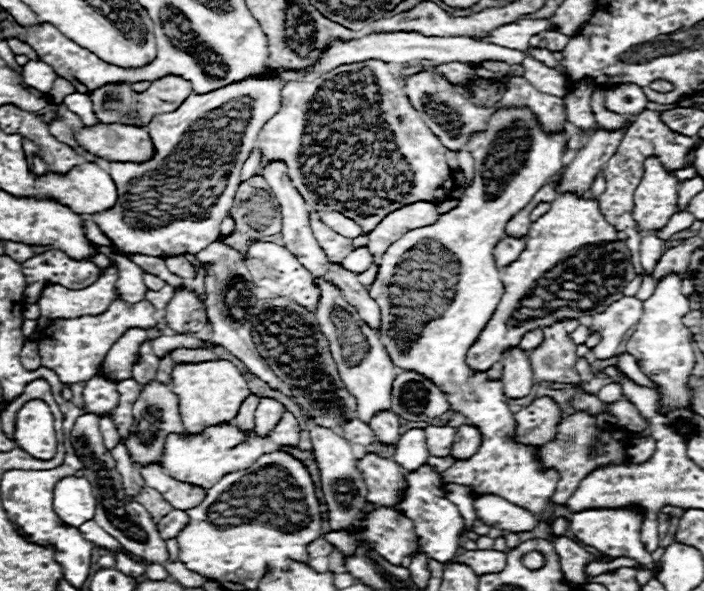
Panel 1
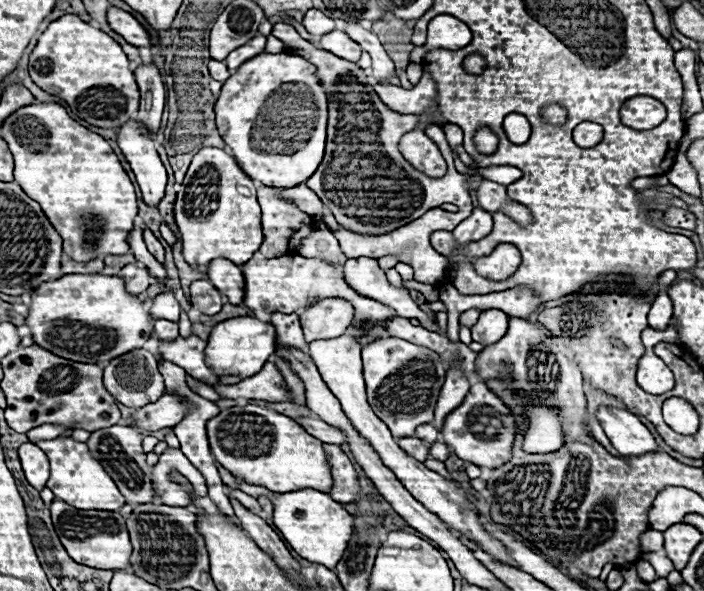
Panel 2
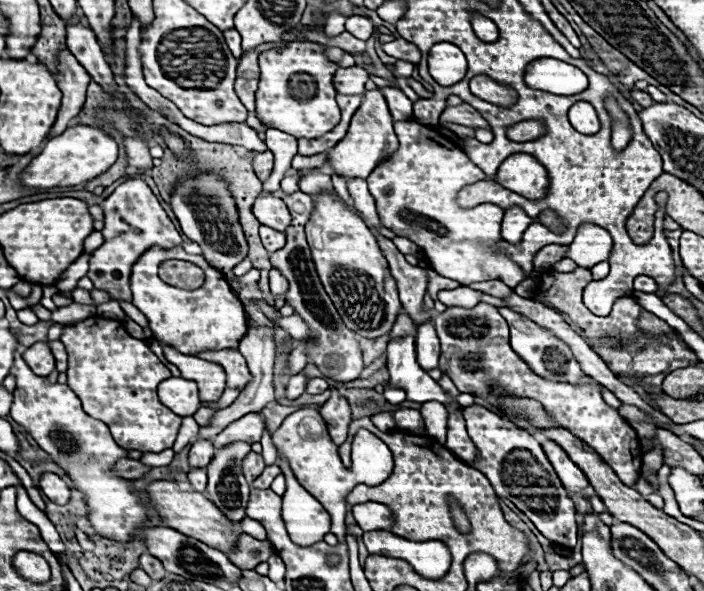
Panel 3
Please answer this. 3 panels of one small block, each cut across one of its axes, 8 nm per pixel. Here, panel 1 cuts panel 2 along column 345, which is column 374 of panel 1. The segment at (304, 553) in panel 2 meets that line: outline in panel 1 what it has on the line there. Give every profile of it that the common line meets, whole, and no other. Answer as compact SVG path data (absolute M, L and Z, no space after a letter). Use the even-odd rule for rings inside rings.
M376 506L372 512L366 512L366 516L362 518L360 524L360 532L348 532L348 530L338 530L338 532L328 532L322 535L326 540L330 540L333 546L336 546L338 552L342 552L344 556L350 556L356 552L358 544L366 544L370 550L378 552L386 562L390 562L392 566L400 566L404 556L412 556L414 552L418 552L418 536L414 532L414 524L410 518L406 518L402 512L394 510L394 508L386 508L386 506Z

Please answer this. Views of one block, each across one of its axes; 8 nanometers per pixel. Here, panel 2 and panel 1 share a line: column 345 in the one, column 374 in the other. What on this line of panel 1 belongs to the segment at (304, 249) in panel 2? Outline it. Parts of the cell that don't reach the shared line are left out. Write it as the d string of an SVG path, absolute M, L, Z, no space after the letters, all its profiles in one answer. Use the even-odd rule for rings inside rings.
M360 246L360 248L356 248L354 252L350 252L346 258L344 258L344 268L346 270L350 270L350 272L364 272L366 268L370 268L370 264L374 264L376 262L376 256L374 254L370 254L370 250L368 250L368 246Z

